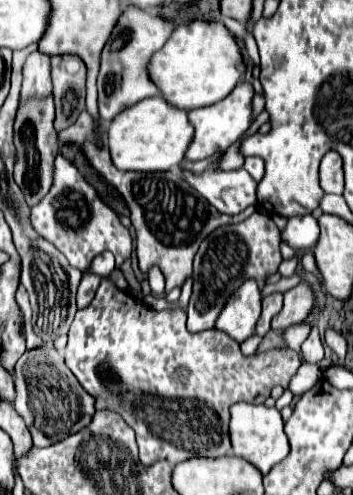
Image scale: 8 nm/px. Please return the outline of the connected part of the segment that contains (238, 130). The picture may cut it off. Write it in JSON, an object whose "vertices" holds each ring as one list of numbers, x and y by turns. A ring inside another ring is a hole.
{"vertices":[[243,81,235,87,235,91,231,91,231,95,227,95,227,99,221,99,215,105,193,109,191,113,187,113,195,133,185,159,189,161,207,159,217,151,225,151,233,141,237,141,237,137,241,137,251,125,251,97,253,97,253,87,247,81]]}

